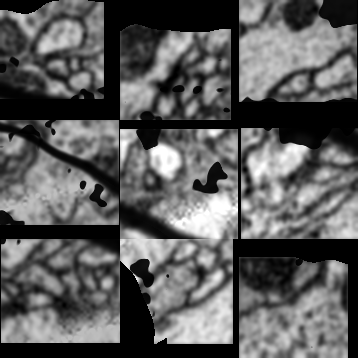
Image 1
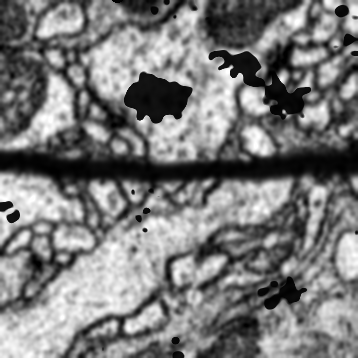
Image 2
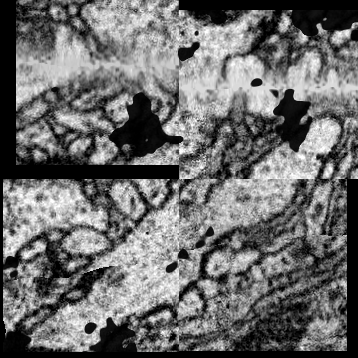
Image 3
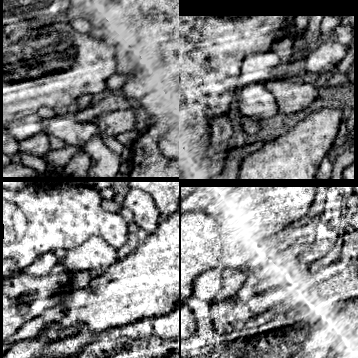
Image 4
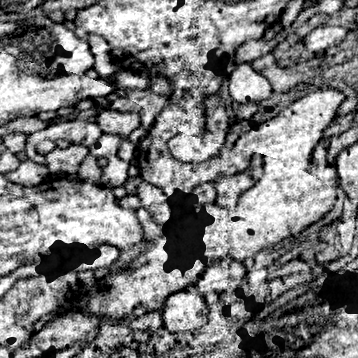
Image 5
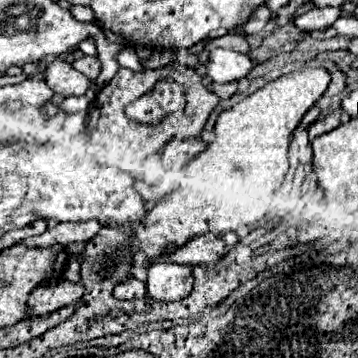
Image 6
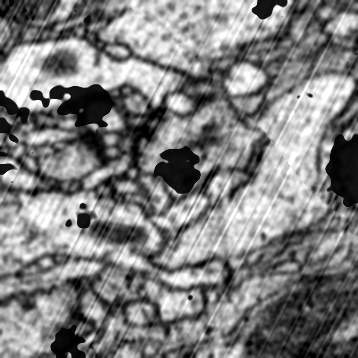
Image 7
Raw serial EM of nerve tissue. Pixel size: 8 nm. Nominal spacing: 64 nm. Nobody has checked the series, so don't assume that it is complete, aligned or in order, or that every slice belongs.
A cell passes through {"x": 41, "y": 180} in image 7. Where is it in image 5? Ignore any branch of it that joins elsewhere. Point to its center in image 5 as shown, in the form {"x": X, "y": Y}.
{"x": 8, "y": 161}

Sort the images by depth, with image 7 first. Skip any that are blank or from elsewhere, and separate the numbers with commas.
7, 6, 5, 4, 3, 2, 1

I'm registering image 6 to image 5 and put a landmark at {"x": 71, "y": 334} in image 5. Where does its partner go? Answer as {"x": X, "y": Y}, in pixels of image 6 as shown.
{"x": 53, "y": 303}

